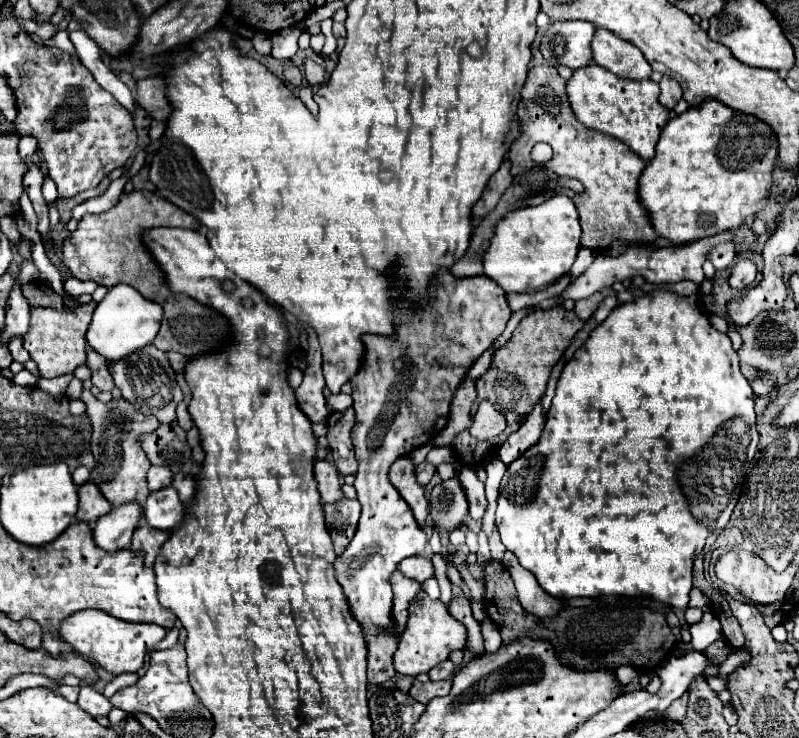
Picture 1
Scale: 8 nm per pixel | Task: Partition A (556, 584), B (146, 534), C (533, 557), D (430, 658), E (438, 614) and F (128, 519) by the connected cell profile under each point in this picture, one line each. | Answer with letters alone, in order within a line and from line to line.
A C
B
D E
F

